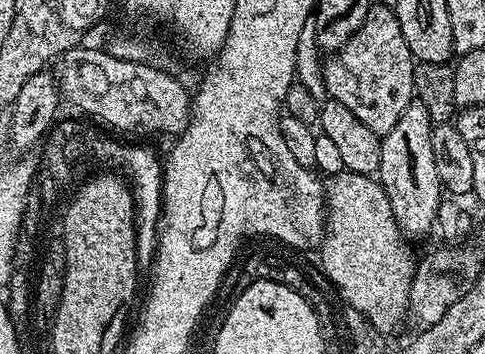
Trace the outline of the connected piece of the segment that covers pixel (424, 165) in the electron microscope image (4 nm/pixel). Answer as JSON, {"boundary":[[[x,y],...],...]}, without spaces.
{"boundary":[[[413,101],[405,113],[401,113],[397,125],[393,125],[390,133],[381,139],[381,165],[377,178],[389,197],[397,225],[408,237],[423,235],[435,227],[437,205],[445,195],[437,177],[437,165],[433,161],[432,126],[425,105]]]}

